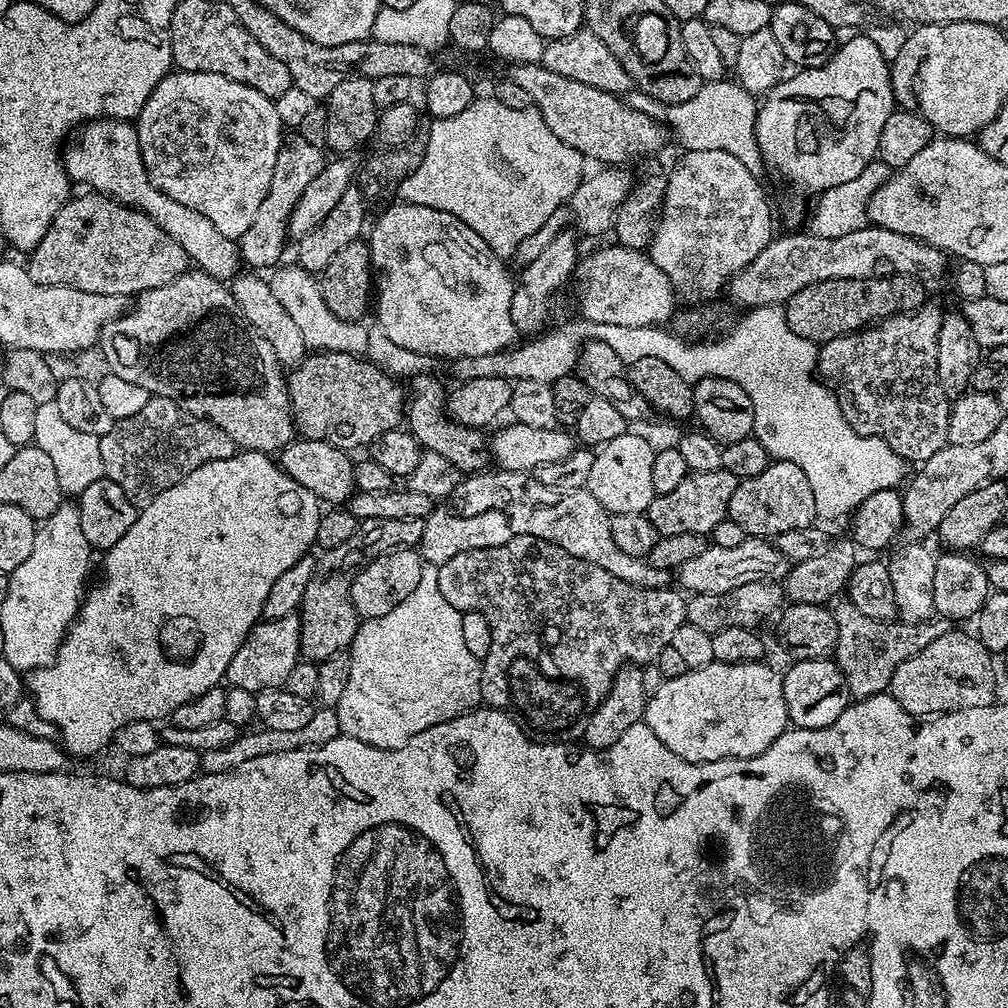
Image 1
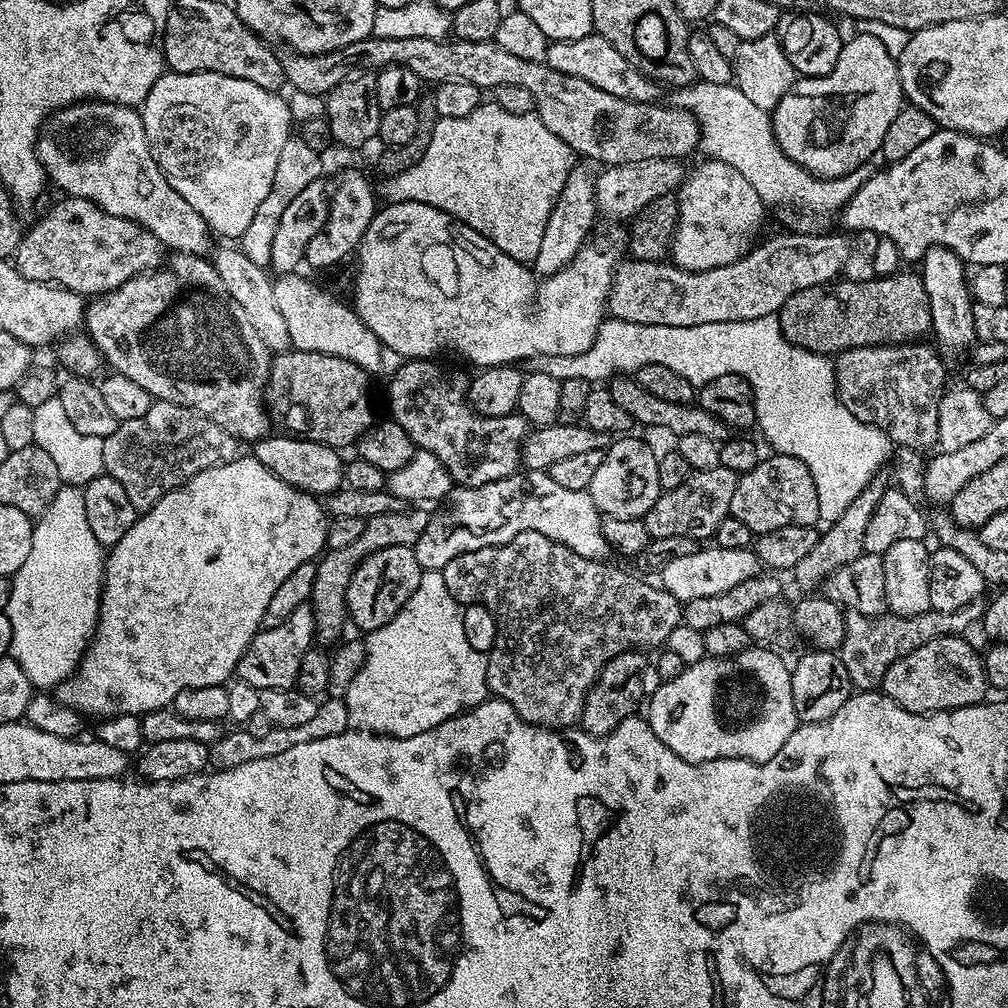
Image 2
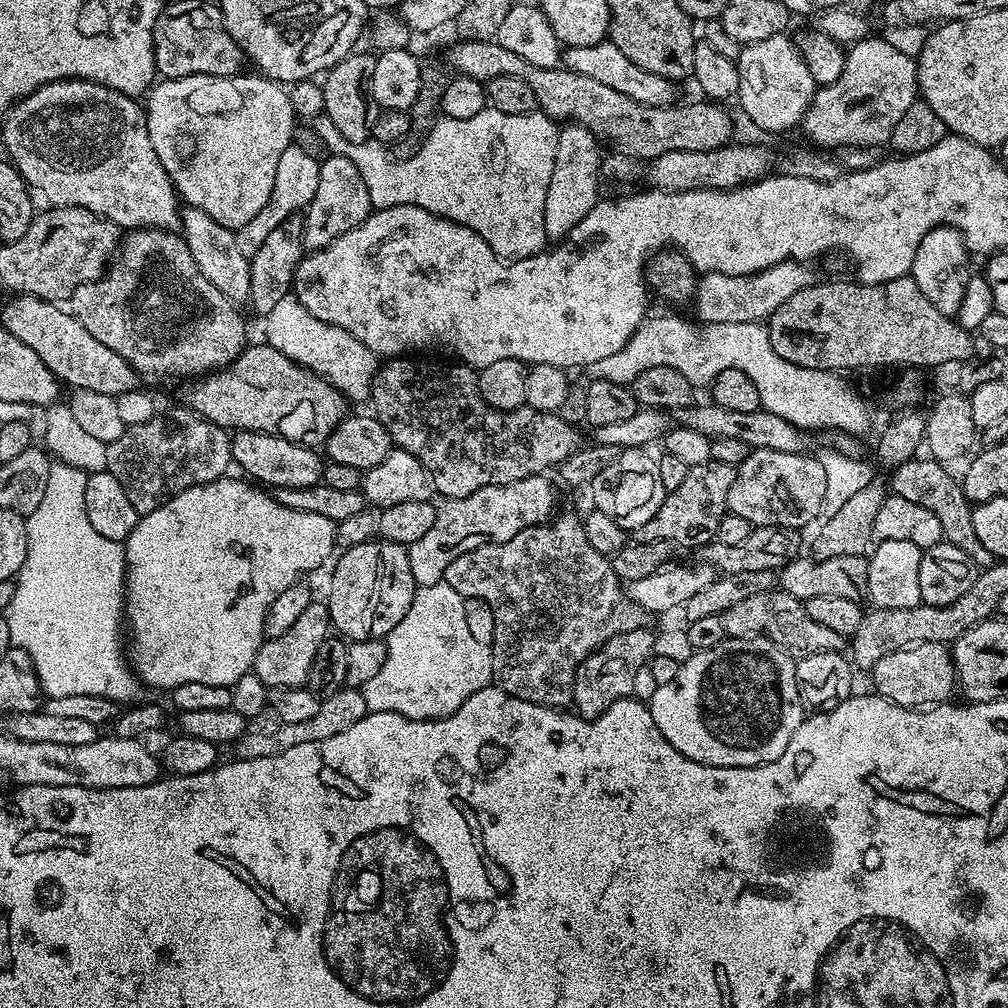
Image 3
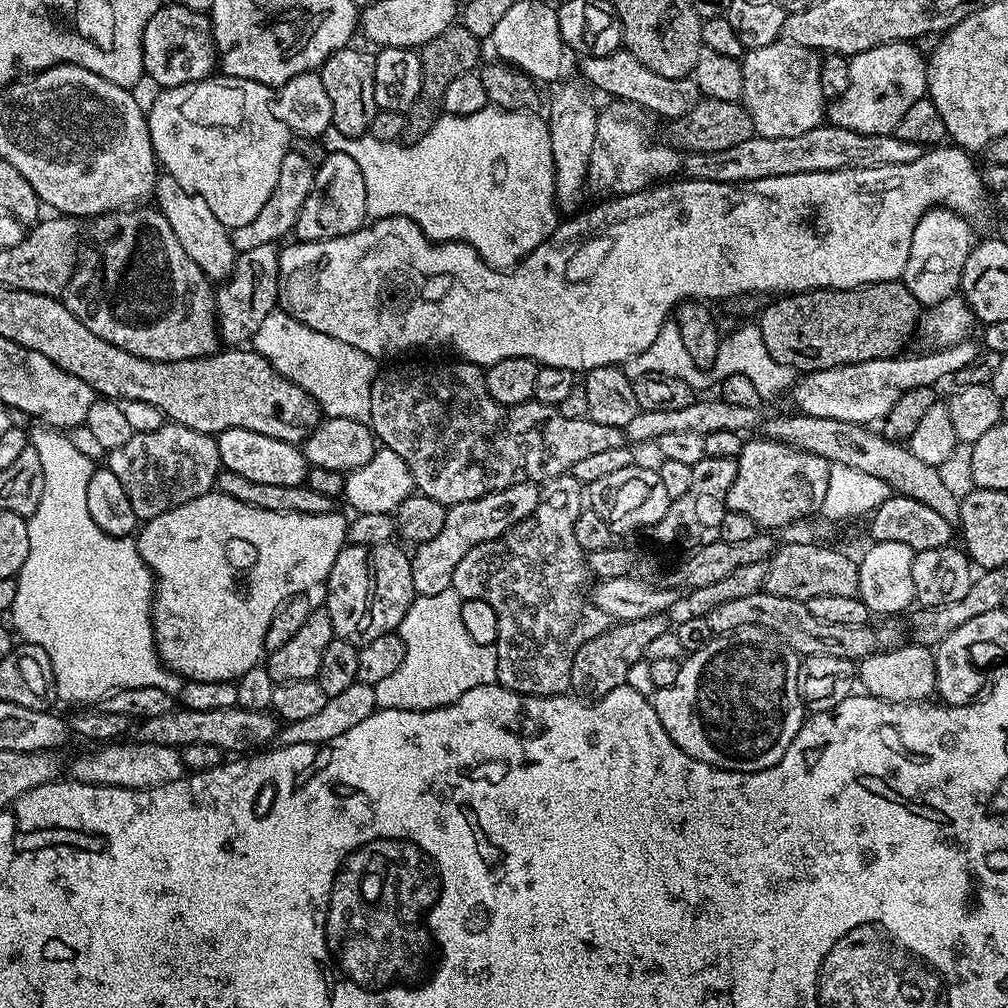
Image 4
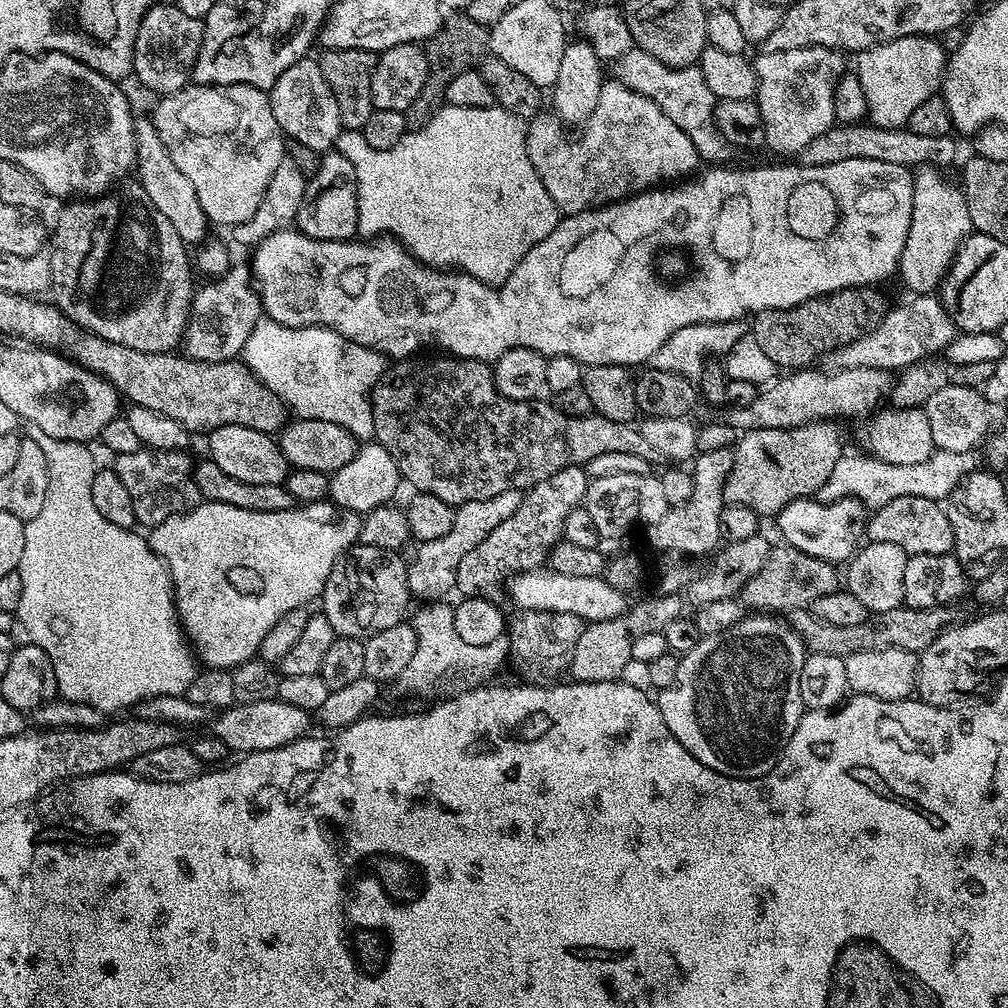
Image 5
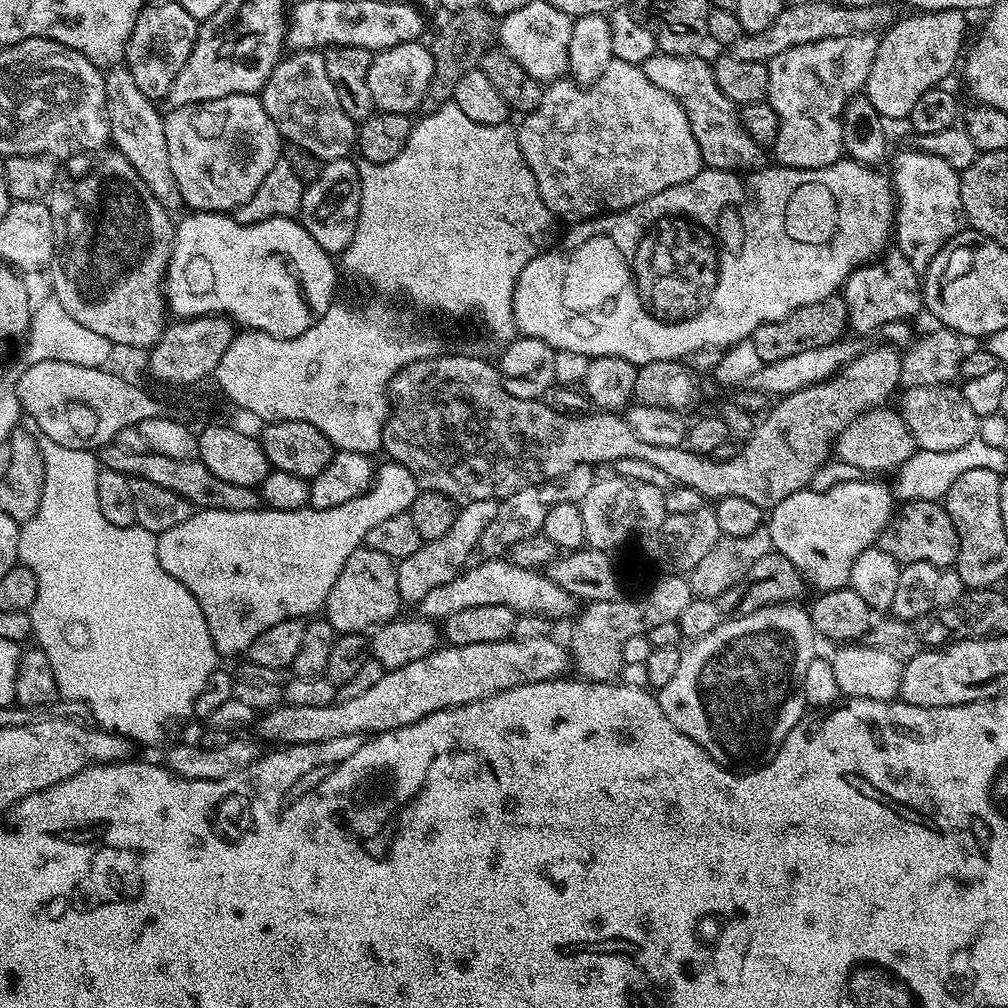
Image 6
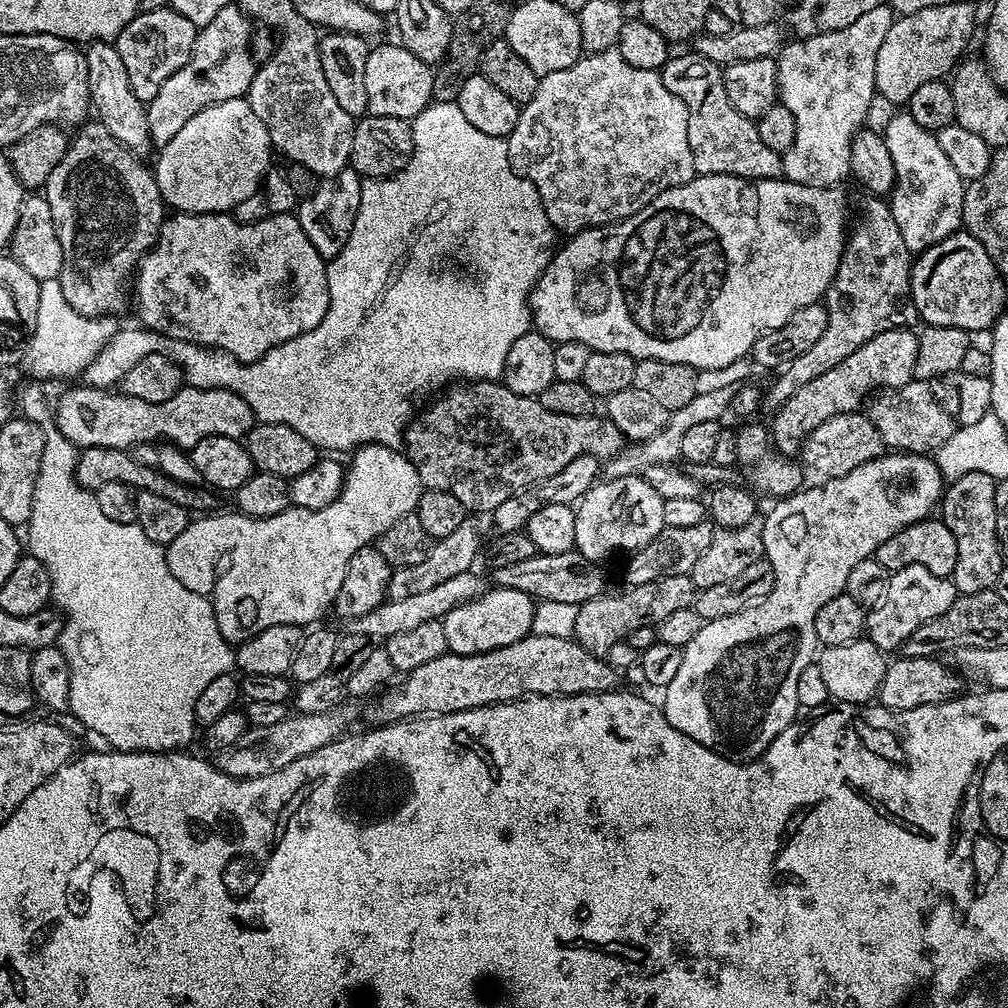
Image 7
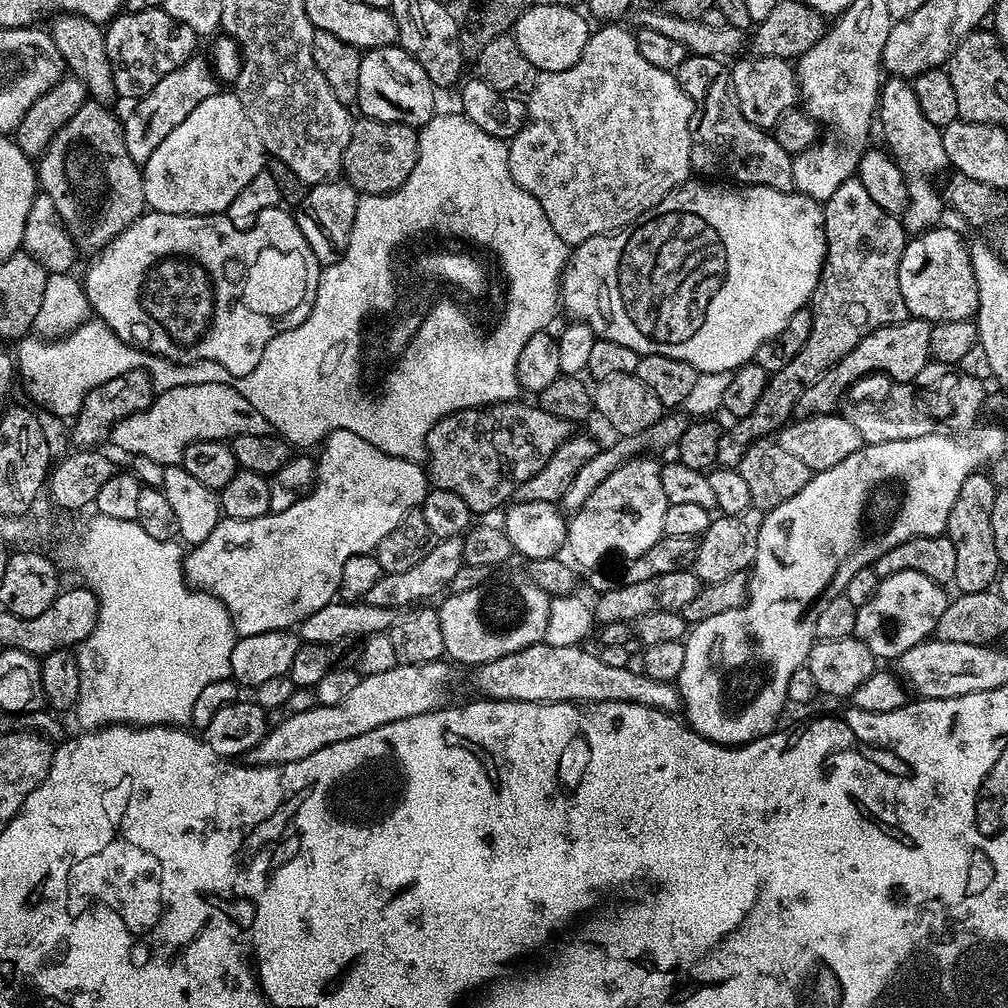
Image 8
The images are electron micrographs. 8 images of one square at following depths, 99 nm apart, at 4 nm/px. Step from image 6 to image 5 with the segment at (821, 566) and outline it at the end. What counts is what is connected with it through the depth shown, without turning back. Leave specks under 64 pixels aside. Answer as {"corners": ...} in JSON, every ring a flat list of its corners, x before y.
{"corners":[[818,498,795,500,775,517,774,523,780,527,784,535,783,543,787,547,802,550,814,558,844,562,857,551,865,535,866,506,861,500,839,500,829,504,824,504]]}

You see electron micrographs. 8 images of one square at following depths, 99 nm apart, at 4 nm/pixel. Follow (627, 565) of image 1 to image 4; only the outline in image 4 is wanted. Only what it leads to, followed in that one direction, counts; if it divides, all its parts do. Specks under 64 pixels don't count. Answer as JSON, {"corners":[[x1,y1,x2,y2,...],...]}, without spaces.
{"corners":[[512,484,506,490,498,490,482,498,474,498,470,502,451,505,446,514,446,523,438,535,430,538,430,542,419,545,411,553,416,595,442,594,442,590,450,586,454,566,458,566,458,562,462,562,462,558,466,558,466,554,474,550,474,546,506,534,515,524,530,516,540,505,541,499,542,492,537,485]]}

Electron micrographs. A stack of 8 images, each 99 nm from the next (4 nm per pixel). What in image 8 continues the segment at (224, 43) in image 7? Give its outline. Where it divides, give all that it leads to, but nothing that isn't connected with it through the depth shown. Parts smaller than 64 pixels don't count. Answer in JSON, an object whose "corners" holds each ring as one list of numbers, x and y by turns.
{"corners":[[191,56,185,64,178,66,178,70,170,70,170,74,166,74,166,78,162,78,162,82,150,90,150,94,131,105,132,113,123,117,126,150,130,150,130,158,134,158,136,164,143,166,150,154,154,154,154,150,158,150,158,145,166,139,166,134,170,134,174,126,180,125,197,106,218,91,218,79,213,67,202,56]]}

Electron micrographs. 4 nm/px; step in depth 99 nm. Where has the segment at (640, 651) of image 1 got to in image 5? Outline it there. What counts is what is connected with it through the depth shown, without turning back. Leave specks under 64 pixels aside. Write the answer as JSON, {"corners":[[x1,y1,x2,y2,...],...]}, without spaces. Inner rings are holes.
{"corners":[[575,464,558,470,558,474,527,489,518,510,514,510,514,514,510,514,510,518,506,518,506,522,494,526,494,530,490,530,490,534,486,534,486,538,482,538,482,542,478,542,478,546,474,546,474,550,470,550,470,554,466,554,466,558,462,558,462,562,458,562,454,573,455,591,457,588,464,596,484,594,489,591,487,588,502,583,504,579,505,583,519,572,530,572,541,567,545,563,546,554,551,553,552,547,559,544,562,539,564,519,570,514,570,510,581,507,582,501,587,497,589,483,590,477,587,471,581,465],[521,611,506,628,508,655,510,664,521,672,527,683,537,686,548,686,559,681,560,676,569,671,574,646,578,646,578,638,582,638,586,627,585,621,574,614,558,614,557,612]]}

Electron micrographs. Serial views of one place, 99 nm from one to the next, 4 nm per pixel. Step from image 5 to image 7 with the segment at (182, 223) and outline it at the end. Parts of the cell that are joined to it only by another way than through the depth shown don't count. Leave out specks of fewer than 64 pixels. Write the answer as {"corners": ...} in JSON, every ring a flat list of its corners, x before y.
{"corners":[[92,42,87,45,84,52,84,61,86,62,86,70,88,71,88,85,90,86,90,104,98,115,99,123,106,126,106,130,110,130,110,134,114,134,114,138,118,138,118,142,122,142,122,146,126,146,135,156,141,158,147,157,148,148,153,147,150,138,150,130,148,129,148,110,145,101,138,98,138,94,134,94,134,90,130,90,130,78,126,75,126,66,122,62,122,58,118,54,115,43,112,42]]}

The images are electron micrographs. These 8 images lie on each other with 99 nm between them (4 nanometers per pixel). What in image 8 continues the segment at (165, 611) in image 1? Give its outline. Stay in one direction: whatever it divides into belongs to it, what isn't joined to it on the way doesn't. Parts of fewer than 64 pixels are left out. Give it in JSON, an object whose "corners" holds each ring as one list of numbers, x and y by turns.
{"corners":[[334,430,331,432,330,435,324,437,322,441,323,448,328,456,319,457,316,466,316,483,312,485,312,490,306,493,301,500,294,502,294,506,290,506,290,510,269,512,267,516,254,518,253,520,222,518,218,522,218,526,214,526,210,538,206,538,206,542,195,545,182,561,184,574,189,585,200,589,202,592,209,592,211,596,222,602,222,606,226,606,232,624,236,628,237,637,295,629,303,620,310,618,310,614,314,614,314,610,322,610,322,606,333,603,337,599,340,590,342,566,346,566,346,558,354,558,358,554,375,553,378,542,382,542,382,538,386,538,386,534,390,534,390,530,394,530,394,526,398,526,398,522,402,522,402,518,406,518,408,512,419,509,424,502,424,495,430,490,430,481,425,469,417,461,394,458,390,454,378,450,378,446,370,446,370,442,366,442,366,438,358,438,358,434,350,434,350,430]]}

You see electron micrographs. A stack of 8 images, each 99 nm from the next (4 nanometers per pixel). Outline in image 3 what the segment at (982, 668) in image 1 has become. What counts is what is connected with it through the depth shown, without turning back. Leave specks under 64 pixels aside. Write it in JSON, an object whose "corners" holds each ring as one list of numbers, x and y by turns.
{"corners":[[922,642,912,644,902,650,894,650,886,654,886,658,878,658,878,662,870,669,875,695,884,696,903,708,923,710,951,701,952,691,957,691,956,667,952,661,952,653,948,644,938,642]]}

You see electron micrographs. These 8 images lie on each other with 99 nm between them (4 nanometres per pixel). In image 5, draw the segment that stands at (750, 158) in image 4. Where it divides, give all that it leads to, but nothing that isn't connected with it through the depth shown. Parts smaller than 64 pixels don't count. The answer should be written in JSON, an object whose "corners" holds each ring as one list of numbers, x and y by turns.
{"corners":[[836,124,827,128,822,135,814,138,810,146,806,146,798,154,801,164,833,164,834,162,850,162,850,158,862,158,874,162,894,162,894,166,902,166,913,170,921,166,942,166,952,164,956,160,956,144,951,135,942,138,929,138,923,134,914,134,906,126,903,128,878,128,875,124]]}

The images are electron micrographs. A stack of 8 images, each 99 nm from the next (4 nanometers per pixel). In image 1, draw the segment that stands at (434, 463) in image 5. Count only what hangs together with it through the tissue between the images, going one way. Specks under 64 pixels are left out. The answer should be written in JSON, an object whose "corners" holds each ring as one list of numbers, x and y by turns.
{"corners":[[421,374,410,380,410,395,406,400,406,428,414,434,421,449,442,454,454,462,462,474,483,472,490,464,490,440,481,429,467,428,448,414,448,392,436,374]]}

